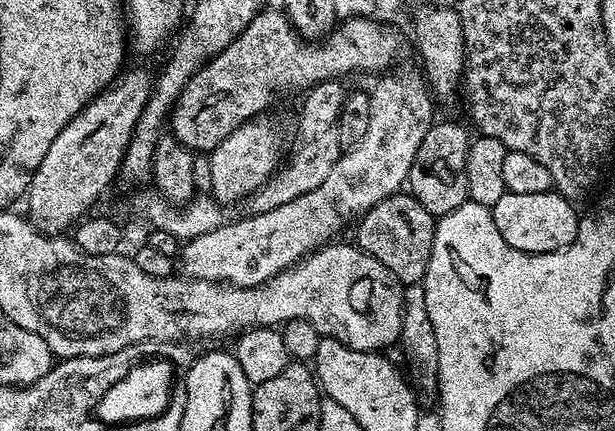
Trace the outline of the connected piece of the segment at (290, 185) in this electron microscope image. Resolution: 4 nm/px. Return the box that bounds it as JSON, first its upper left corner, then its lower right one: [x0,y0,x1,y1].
[246,79,346,214]

